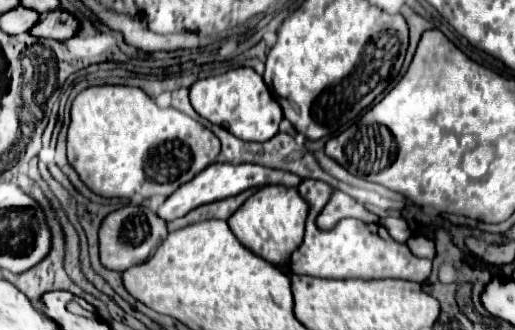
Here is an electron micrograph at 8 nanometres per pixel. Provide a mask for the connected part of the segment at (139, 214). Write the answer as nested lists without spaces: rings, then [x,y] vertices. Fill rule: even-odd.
[[[122,206],[110,212],[100,226],[100,260],[106,268],[124,272],[144,264],[168,236],[168,224],[146,206]]]

